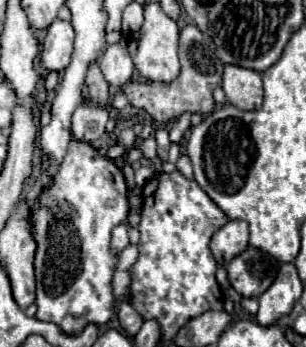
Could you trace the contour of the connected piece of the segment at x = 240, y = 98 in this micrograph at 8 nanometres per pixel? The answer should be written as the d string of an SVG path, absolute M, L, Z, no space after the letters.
M225 66L223 92L239 110L259 110L263 102L261 74L241 66Z

